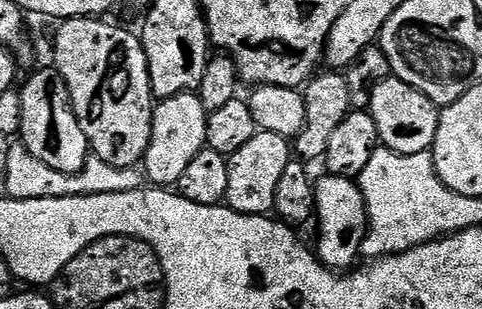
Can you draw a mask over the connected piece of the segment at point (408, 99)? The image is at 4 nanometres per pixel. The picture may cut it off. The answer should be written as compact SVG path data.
M389 77L374 86L370 94L372 120L376 120L378 141L385 149L397 154L424 154L433 147L438 127L439 107L424 92L404 84L404 80Z

